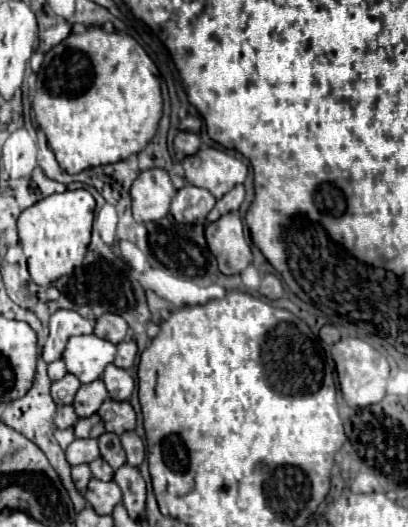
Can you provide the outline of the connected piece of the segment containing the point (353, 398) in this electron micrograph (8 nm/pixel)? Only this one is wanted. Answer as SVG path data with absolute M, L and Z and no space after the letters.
M346 337L346 339L340 339L332 347L332 357L336 363L336 371L338 371L340 391L350 407L368 407L368 405L380 403L384 399L390 365L388 365L386 357L380 355L372 345L368 345L366 341L358 339L358 337Z

